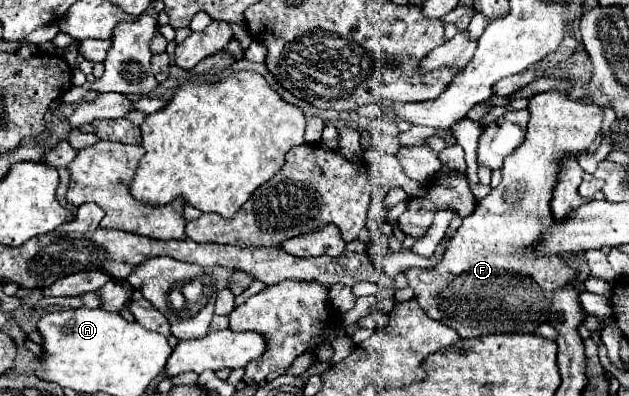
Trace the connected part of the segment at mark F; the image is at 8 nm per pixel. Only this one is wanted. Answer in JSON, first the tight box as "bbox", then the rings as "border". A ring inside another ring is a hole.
{"bbox":[405,87,603,337],"border":[[[553,87],[545,93],[537,93],[529,99],[531,121],[527,125],[527,137],[517,151],[505,157],[501,169],[501,183],[481,201],[477,201],[475,211],[463,219],[461,227],[455,231],[445,259],[433,269],[407,269],[405,277],[409,287],[415,291],[415,299],[421,303],[425,313],[455,329],[461,337],[479,337],[489,333],[535,333],[539,325],[549,321],[551,313],[551,297],[553,291],[567,285],[571,281],[571,273],[561,257],[541,255],[541,257],[523,257],[537,241],[545,235],[545,227],[551,223],[551,197],[557,185],[557,175],[561,169],[561,161],[567,155],[583,155],[589,145],[595,141],[601,121],[603,109],[595,103],[583,103],[569,99],[571,87]]]}

